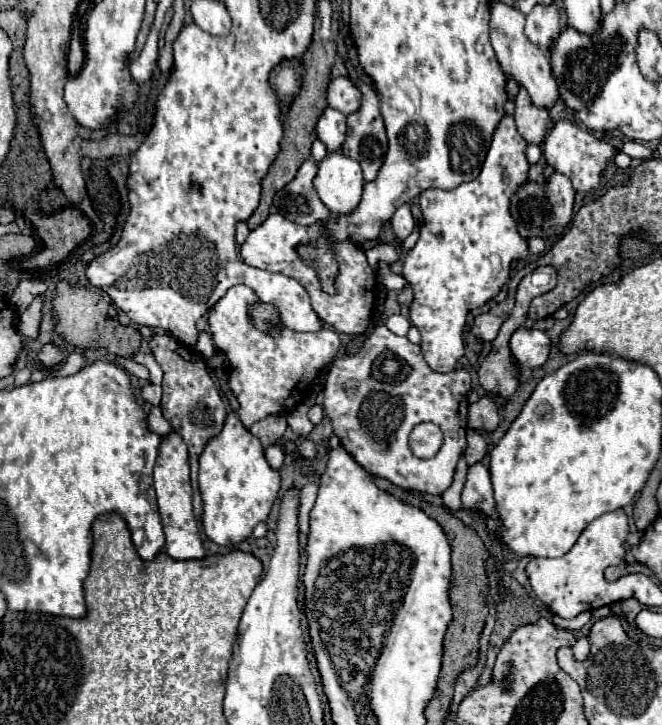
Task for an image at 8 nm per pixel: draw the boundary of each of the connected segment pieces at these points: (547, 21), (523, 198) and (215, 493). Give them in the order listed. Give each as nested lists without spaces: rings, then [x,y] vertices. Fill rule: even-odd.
[[[557,2],[551,6],[535,6],[527,16],[525,36],[539,48],[547,50],[555,42],[557,34],[563,30],[563,22],[557,6],[559,6]]]
[[[553,172],[545,182],[527,180],[521,184],[513,198],[511,198],[511,214],[517,222],[517,230],[525,240],[531,238],[543,238],[543,240],[557,240],[571,224],[573,218],[573,198],[575,190],[571,186],[571,180],[563,174]]]
[[[229,414],[217,438],[209,440],[199,458],[199,490],[203,498],[203,530],[219,546],[233,546],[247,540],[259,522],[269,518],[271,506],[281,488],[281,472],[271,468],[263,446],[237,418]]]

